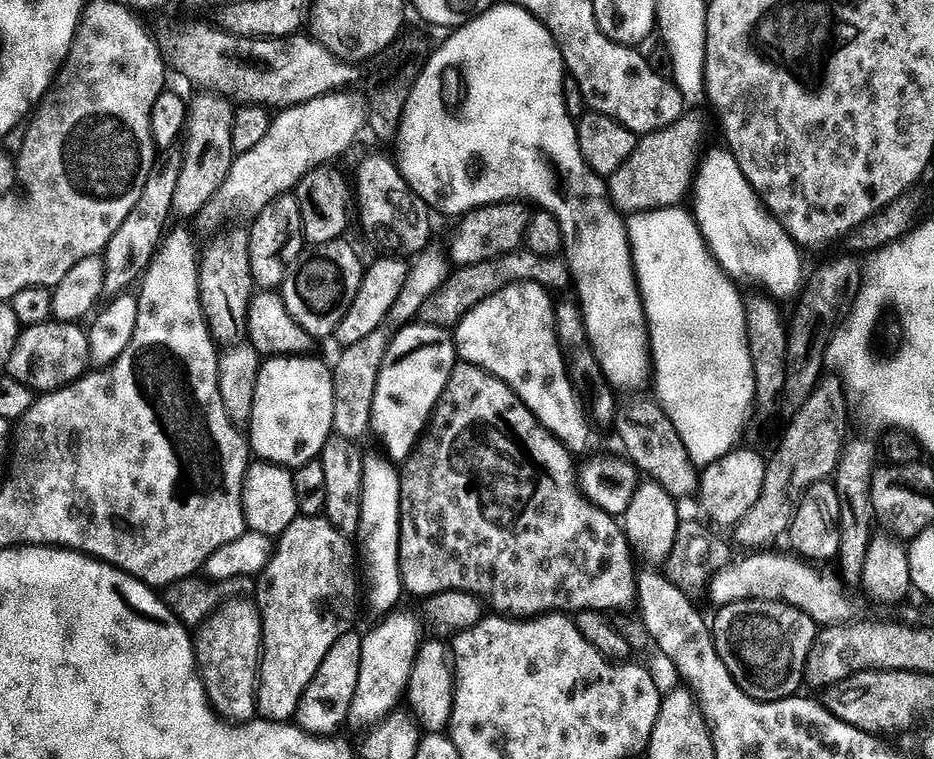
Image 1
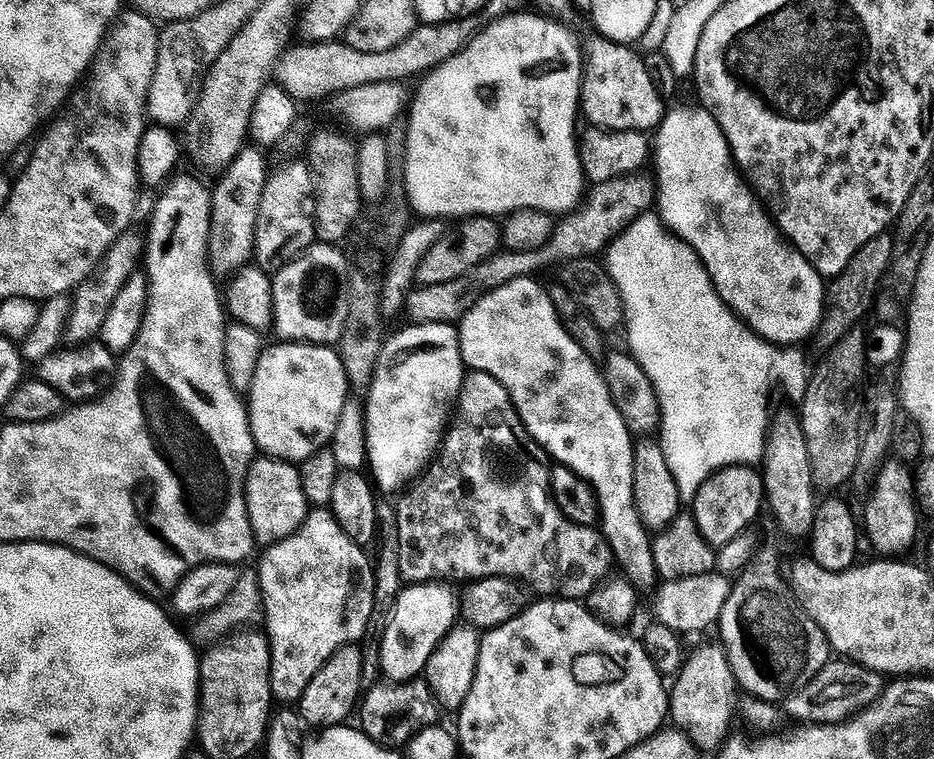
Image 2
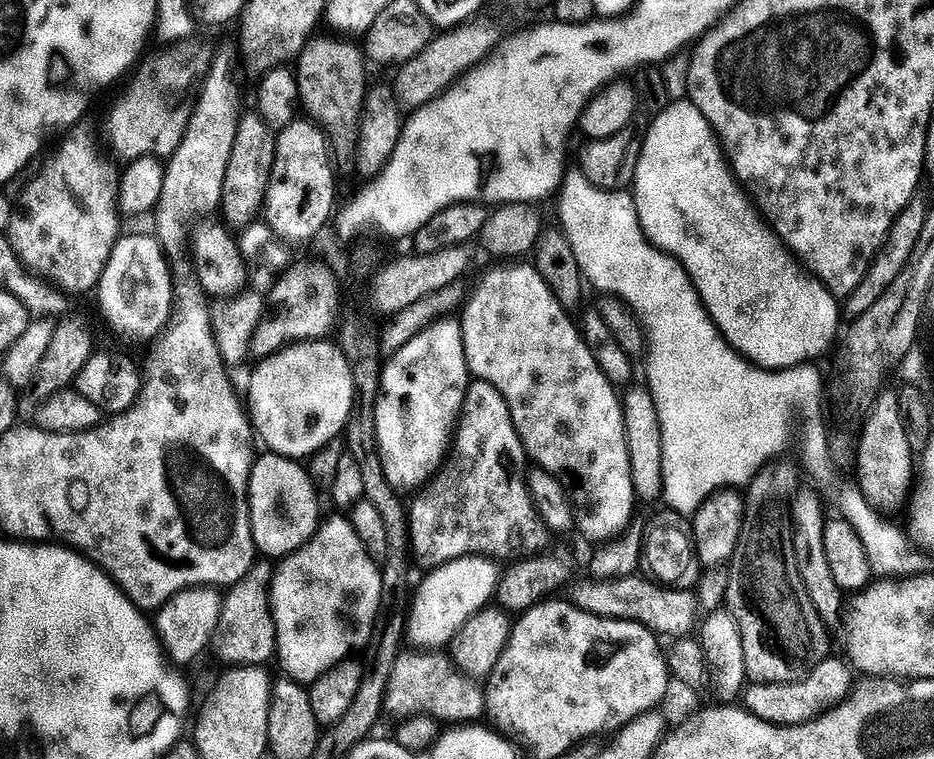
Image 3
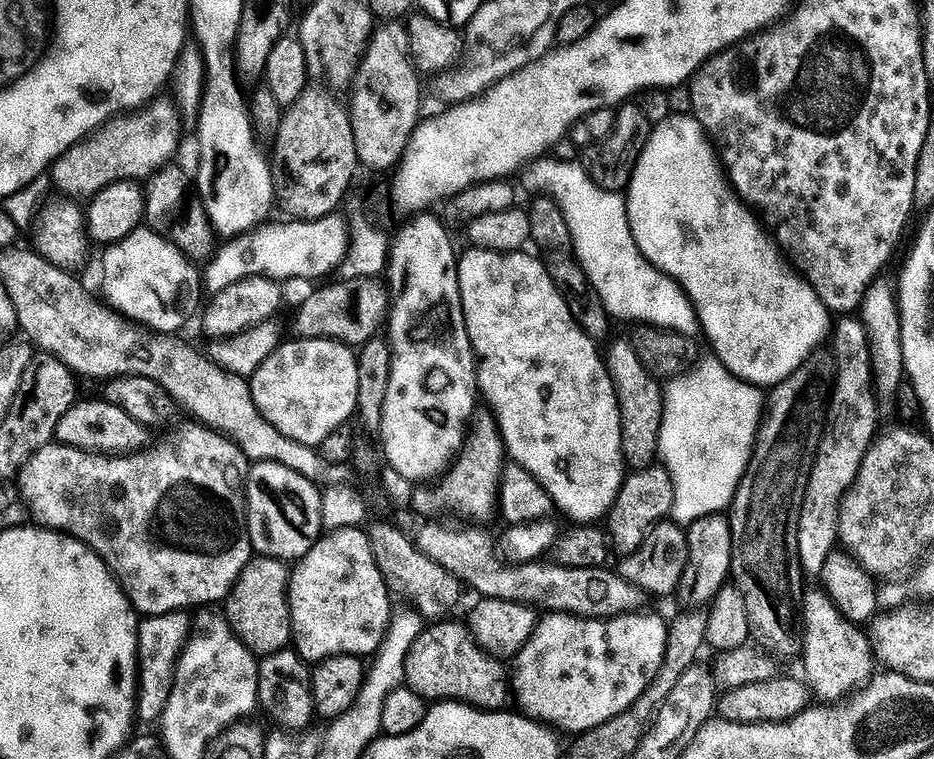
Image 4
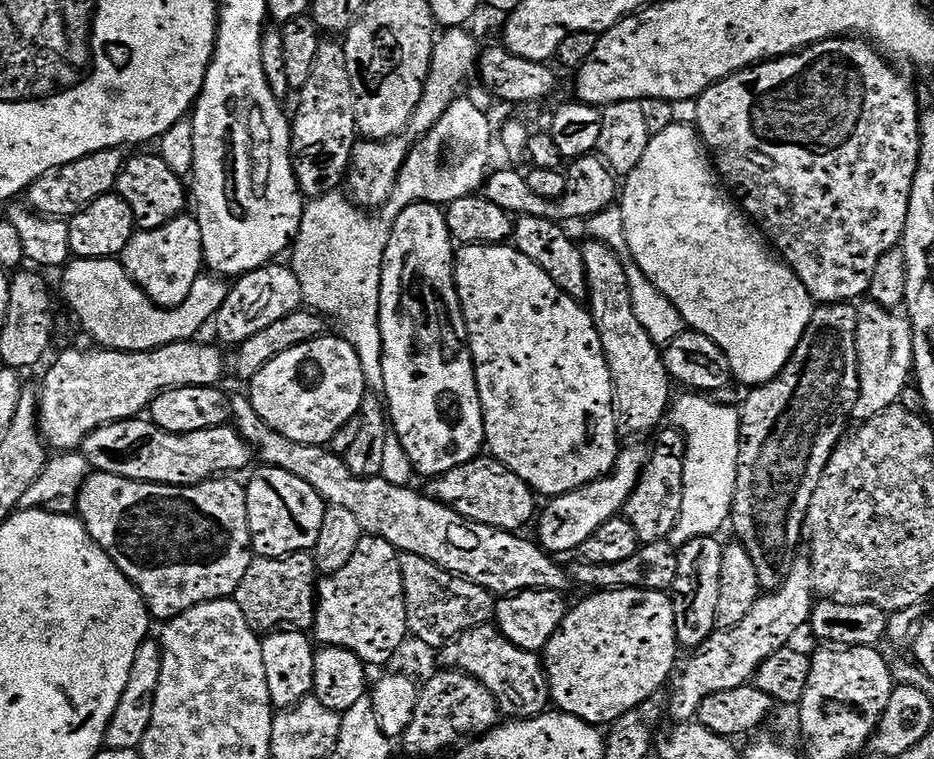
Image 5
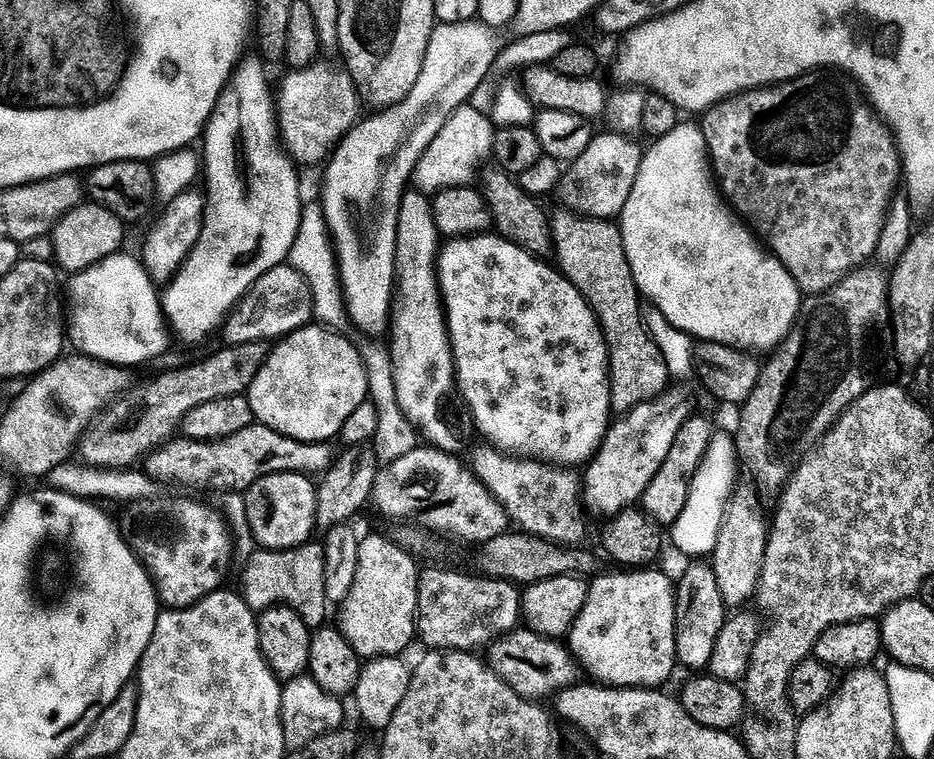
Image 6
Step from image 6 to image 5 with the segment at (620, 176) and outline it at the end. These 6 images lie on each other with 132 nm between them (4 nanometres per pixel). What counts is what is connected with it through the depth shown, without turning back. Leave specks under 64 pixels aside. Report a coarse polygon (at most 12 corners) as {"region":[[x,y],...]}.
{"region":[[599,155],[567,167],[557,200],[527,175],[493,171],[482,195],[513,217],[584,222],[613,205],[618,180]]}

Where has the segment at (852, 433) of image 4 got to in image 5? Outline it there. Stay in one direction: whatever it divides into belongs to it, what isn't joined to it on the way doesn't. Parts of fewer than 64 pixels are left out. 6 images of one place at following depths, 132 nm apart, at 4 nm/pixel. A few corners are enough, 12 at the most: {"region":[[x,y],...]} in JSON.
{"region":[[857,305],[857,397],[864,423],[899,403],[913,362],[912,324]]}

